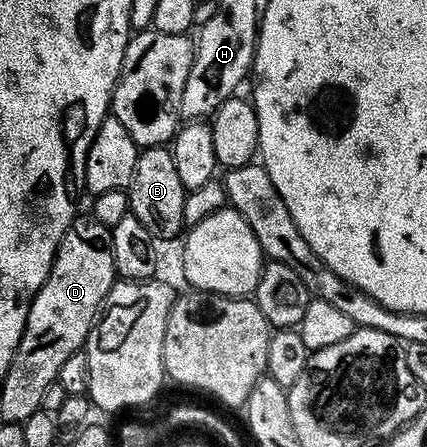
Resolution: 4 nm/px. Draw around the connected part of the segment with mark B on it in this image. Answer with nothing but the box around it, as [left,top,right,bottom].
[129,146,187,241]

